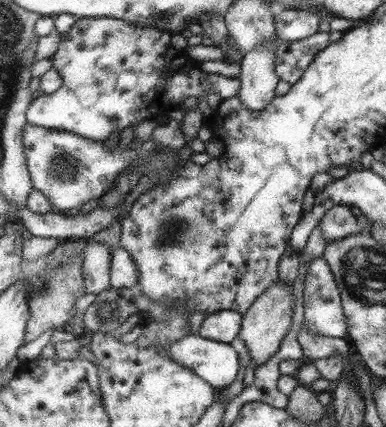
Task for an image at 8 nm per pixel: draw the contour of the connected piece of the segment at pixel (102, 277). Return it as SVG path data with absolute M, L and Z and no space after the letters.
M89 240L85 246L83 258L83 276L85 276L85 290L89 294L99 294L111 288L111 248L99 242Z

